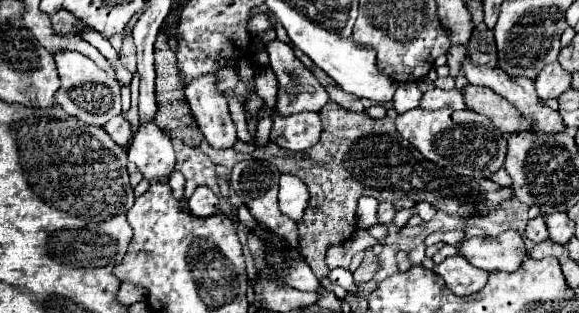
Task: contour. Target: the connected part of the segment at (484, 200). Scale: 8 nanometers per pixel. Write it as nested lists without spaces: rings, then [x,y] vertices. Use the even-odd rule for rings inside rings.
[[[328,101],[326,107],[322,107],[320,117],[326,117],[326,133],[322,133],[320,141],[310,147],[310,151],[294,153],[268,143],[268,147],[258,147],[252,153],[256,159],[274,163],[280,173],[296,175],[306,183],[310,203],[298,221],[300,255],[310,265],[318,281],[330,273],[326,267],[326,251],[332,245],[342,245],[356,231],[354,211],[358,199],[364,195],[378,201],[398,201],[406,197],[416,203],[428,201],[436,209],[462,219],[470,215],[484,215],[490,207],[512,197],[512,189],[500,187],[490,179],[456,175],[424,159],[418,149],[410,147],[410,143],[398,135],[394,125],[398,113],[394,109],[388,109],[382,119],[370,119],[366,113],[346,111],[338,103]]]

